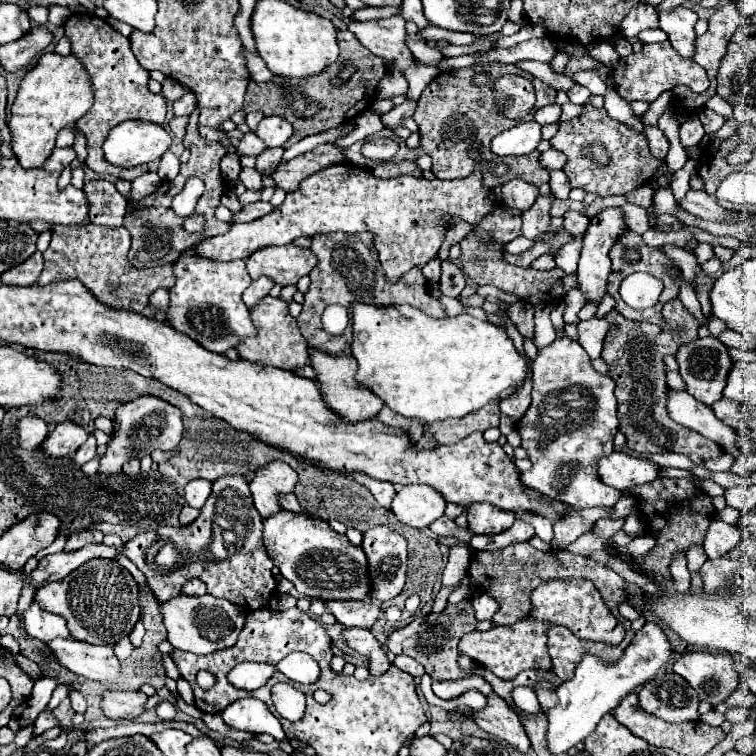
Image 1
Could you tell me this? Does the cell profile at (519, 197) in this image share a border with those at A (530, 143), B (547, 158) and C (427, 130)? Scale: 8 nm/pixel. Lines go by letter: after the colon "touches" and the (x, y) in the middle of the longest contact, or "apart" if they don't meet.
A: apart
B: apart
C: touches (521, 179)

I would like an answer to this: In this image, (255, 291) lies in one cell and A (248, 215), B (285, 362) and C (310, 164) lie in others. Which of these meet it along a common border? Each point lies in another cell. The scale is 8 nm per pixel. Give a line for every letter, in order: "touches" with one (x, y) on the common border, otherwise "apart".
A: apart
B: touches (260, 303)
C: apart

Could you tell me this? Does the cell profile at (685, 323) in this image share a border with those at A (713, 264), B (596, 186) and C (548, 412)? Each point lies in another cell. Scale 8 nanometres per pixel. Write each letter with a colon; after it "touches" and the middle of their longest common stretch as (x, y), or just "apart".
A: apart
B: apart
C: touches (616, 400)

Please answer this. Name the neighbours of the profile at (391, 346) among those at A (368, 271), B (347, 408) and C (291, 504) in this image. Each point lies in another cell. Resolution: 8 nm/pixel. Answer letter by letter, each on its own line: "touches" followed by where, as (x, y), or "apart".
A: touches (398, 305)
B: touches (365, 385)
C: apart

